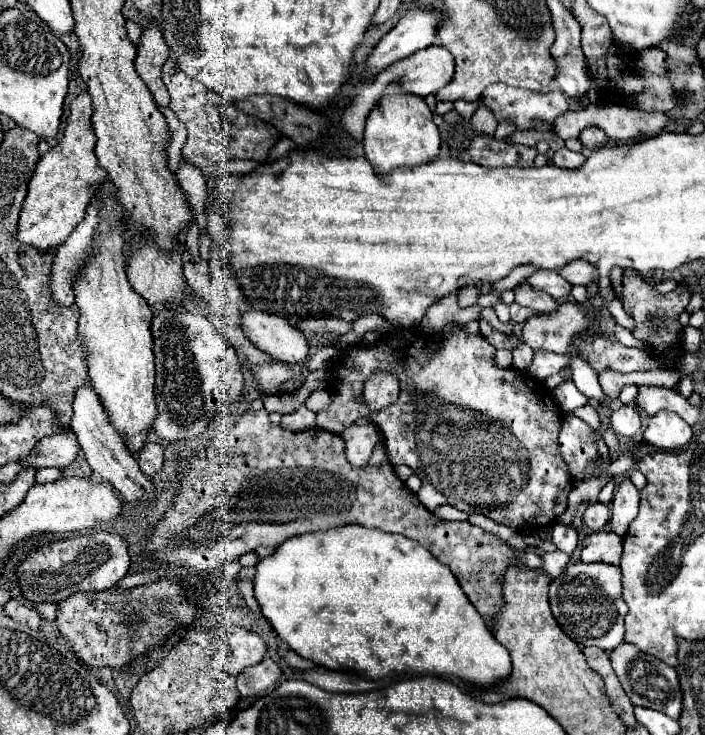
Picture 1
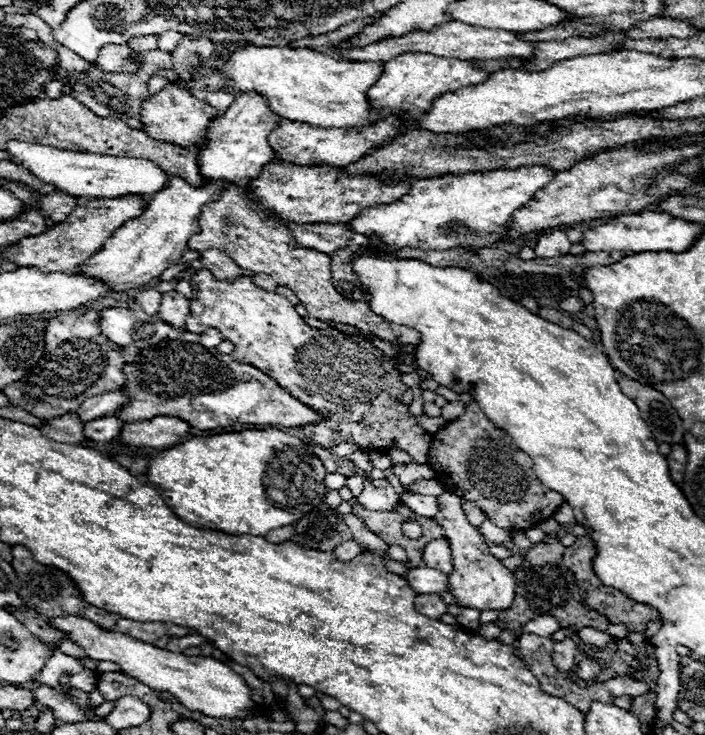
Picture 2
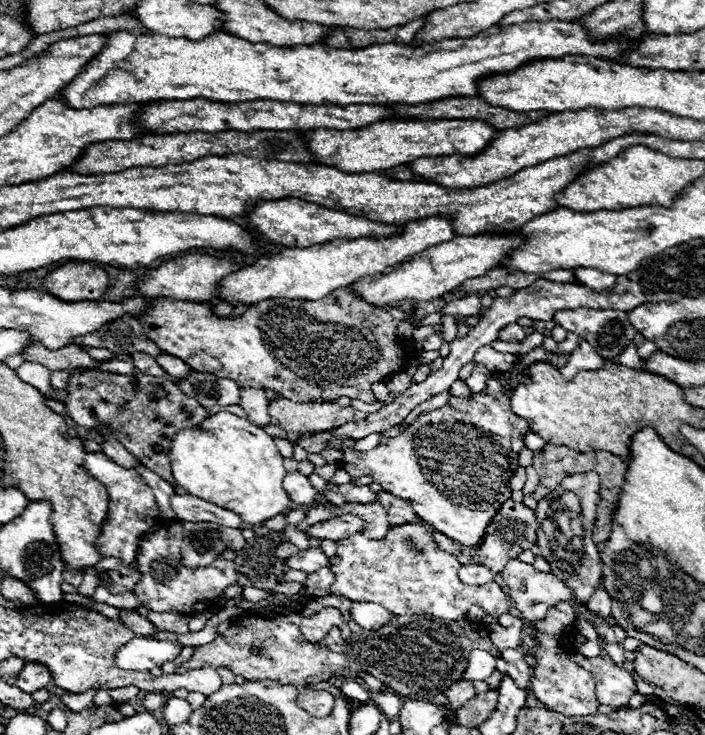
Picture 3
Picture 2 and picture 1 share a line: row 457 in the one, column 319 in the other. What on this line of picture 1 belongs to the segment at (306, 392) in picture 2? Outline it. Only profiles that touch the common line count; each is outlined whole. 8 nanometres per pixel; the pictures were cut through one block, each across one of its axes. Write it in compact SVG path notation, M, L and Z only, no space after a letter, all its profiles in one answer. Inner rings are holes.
M452 322L452 330L442 338L398 328L378 342L344 348L328 368L330 406L316 414L316 426L332 434L342 434L354 422L354 414L372 418L382 430L390 464L406 464L422 480L418 498L428 510L450 504L466 514L484 514L512 530L520 522L556 522L566 510L566 498L574 488L568 466L558 452L558 404L544 382L514 368L496 368L494 352L496 348L482 334L470 334L458 322ZM374 370L388 370L400 380L398 400L380 412L372 412L366 402L360 402L360 384Z

